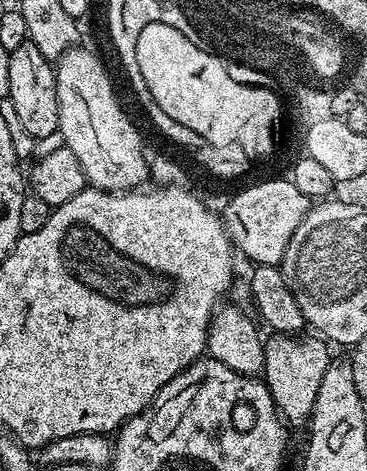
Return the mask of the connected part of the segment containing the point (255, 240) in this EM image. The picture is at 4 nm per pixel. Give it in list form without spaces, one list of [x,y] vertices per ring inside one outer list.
[[[289,177],[270,178],[267,182],[258,182],[255,186],[246,186],[239,194],[234,194],[230,198],[230,203],[226,206],[226,211],[221,211],[220,217],[226,228],[226,235],[230,238],[230,243],[239,255],[251,258],[251,263],[259,266],[278,266],[282,261],[288,242],[297,226],[305,218],[305,214],[312,207],[311,199],[306,198],[296,184],[290,182]]]

